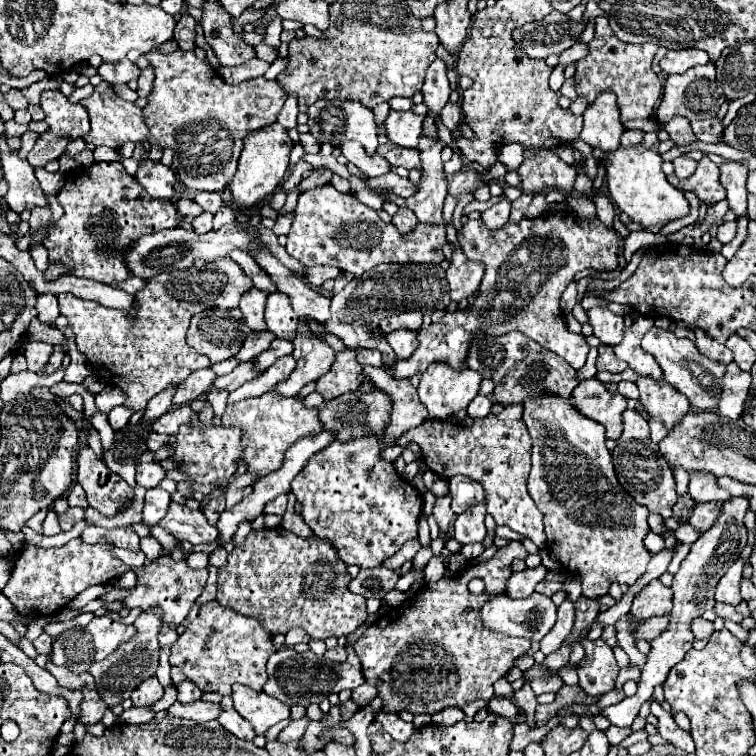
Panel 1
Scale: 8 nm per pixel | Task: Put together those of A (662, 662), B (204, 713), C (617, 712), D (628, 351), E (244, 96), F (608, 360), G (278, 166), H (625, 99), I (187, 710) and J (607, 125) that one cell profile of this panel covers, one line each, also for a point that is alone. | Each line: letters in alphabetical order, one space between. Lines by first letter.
A C
B I
D
E
F
G
H
J

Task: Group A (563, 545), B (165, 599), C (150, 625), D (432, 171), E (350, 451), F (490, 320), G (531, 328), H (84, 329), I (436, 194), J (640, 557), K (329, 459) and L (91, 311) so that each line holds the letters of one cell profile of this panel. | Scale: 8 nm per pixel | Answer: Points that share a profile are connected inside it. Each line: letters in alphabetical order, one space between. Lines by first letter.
A J
B
C
D I
E K
F G
H L

